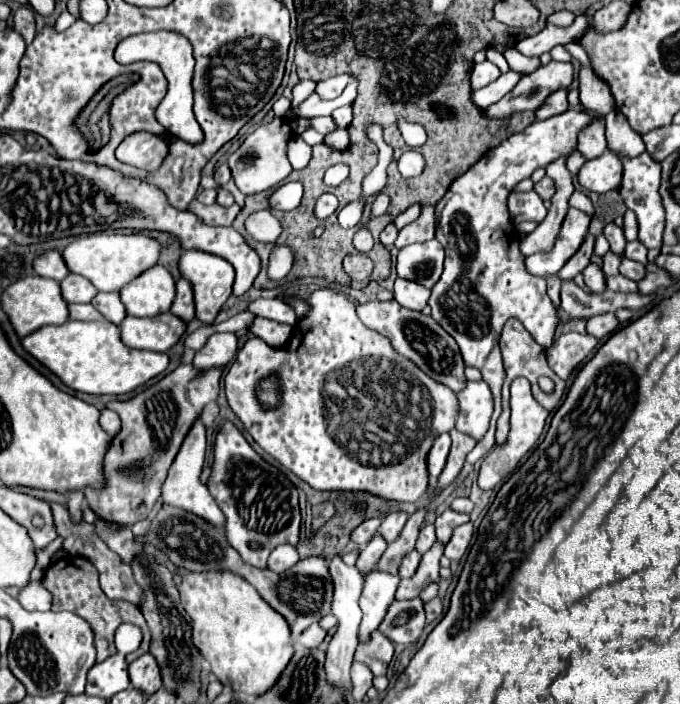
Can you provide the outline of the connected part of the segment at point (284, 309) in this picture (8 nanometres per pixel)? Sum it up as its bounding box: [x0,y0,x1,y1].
[248,298,297,326]

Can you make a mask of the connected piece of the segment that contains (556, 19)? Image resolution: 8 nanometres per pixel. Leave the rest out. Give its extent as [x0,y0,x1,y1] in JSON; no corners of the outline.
[547,10,575,27]

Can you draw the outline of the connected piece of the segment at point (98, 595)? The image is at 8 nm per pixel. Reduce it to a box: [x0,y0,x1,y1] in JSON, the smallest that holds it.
[43,556,151,664]

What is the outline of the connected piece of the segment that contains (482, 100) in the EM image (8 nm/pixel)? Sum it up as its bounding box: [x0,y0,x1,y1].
[471,72,525,108]

